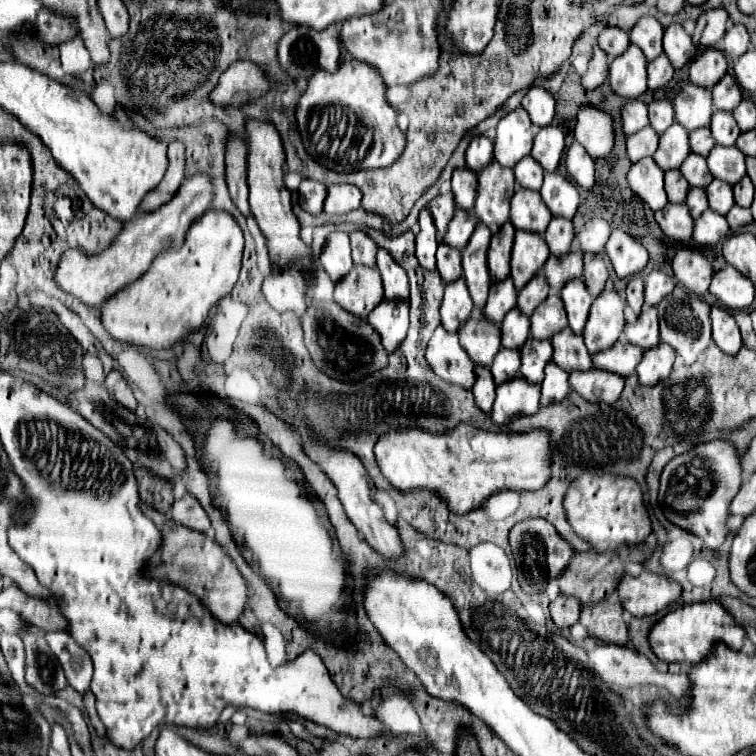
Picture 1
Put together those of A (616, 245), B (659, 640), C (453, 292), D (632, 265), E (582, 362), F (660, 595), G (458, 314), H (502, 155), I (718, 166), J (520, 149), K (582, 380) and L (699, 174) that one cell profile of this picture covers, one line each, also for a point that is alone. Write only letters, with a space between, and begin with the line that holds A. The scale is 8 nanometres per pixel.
A D
B
C G
E
F
H J
I
K
L

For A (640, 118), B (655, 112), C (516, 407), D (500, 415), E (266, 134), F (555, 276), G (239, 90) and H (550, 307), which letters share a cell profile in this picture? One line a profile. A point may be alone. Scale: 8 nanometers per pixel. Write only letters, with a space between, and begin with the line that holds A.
A
B
C D
E
F
G
H

